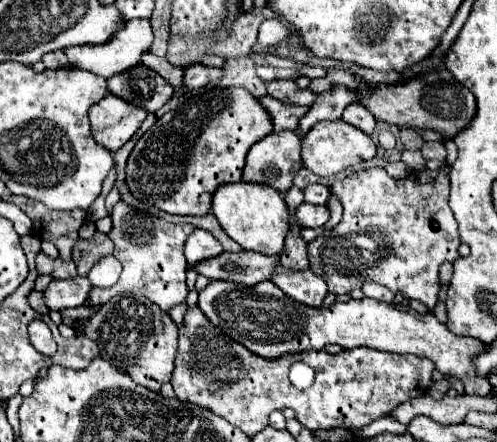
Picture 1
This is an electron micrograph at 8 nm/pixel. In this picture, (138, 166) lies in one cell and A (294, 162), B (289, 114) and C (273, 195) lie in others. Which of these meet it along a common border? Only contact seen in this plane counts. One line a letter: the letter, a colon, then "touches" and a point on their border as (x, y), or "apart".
A: touches (248, 151)
B: touches (267, 114)
C: touches (217, 188)

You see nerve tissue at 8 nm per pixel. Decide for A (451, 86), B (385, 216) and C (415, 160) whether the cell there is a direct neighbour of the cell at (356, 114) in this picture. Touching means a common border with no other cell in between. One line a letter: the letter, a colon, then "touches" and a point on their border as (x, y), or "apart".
A: touches (368, 110)
B: apart
C: apart

